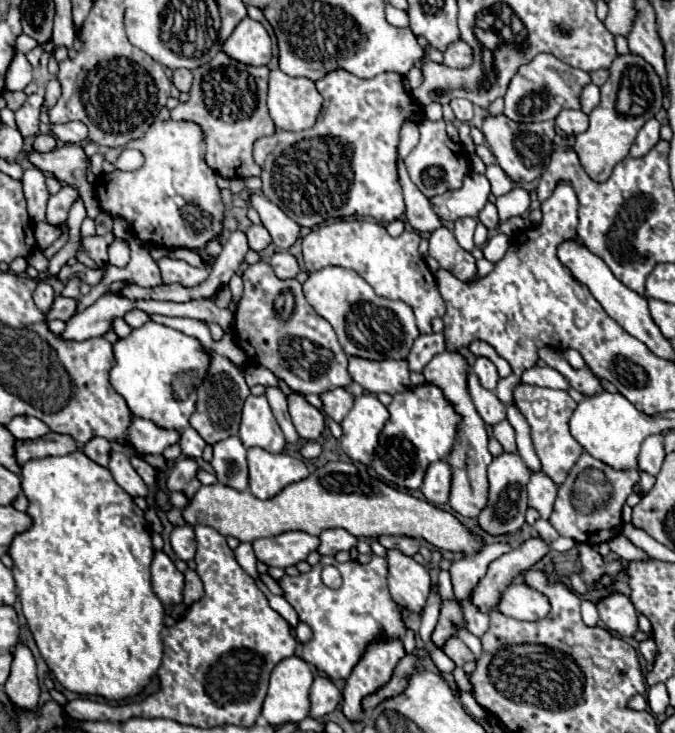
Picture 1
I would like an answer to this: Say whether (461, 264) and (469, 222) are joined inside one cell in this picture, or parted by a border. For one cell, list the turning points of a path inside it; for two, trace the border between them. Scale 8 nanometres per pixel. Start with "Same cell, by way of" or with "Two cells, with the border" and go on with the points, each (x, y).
Two cells, with the border (451, 227), (453, 230), (454, 237), (458, 242), (458, 245), (460, 245), (462, 249), (465, 249), (466, 251), (470, 252)

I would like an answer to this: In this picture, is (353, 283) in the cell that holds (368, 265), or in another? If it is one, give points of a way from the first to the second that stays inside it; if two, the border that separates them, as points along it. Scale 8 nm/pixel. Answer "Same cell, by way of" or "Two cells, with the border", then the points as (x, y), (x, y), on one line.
Two cells, with the border (309, 273), (331, 266), (353, 269), (372, 286), (372, 289), (378, 295), (388, 299), (404, 301), (404, 303), (412, 307), (419, 329)

